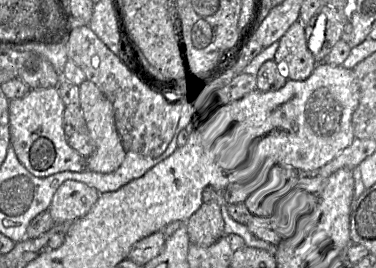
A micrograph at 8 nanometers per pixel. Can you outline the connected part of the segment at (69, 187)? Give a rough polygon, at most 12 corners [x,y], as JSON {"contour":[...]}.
{"contour":[[69,179],[48,209],[55,224],[86,214],[99,196],[94,187]]}

